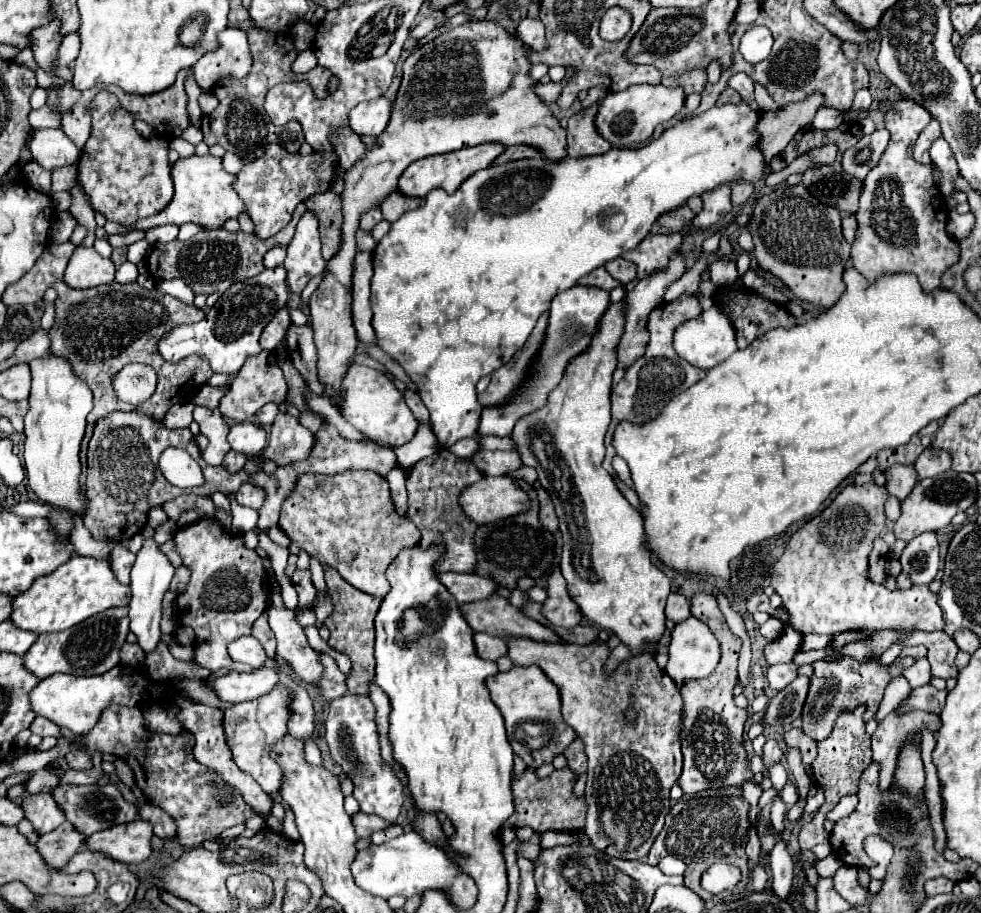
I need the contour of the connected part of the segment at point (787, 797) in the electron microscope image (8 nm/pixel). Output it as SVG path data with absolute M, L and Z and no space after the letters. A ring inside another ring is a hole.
M790 780L784 784L784 788L782 788L782 792L780 792L780 798L784 800L784 804L786 804L788 808L796 804L796 800L798 800L798 790L796 790L796 786L794 786Z

